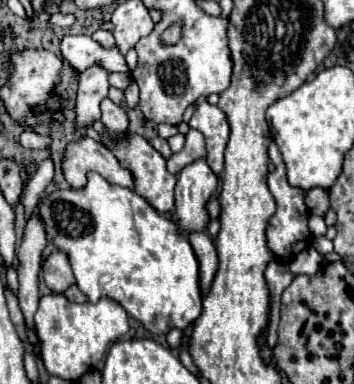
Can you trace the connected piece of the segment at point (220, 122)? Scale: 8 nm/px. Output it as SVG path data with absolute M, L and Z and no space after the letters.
M203 101L195 109L189 125L203 133L207 143L207 163L219 175L223 171L223 151L229 139L229 123L225 113L217 105Z

